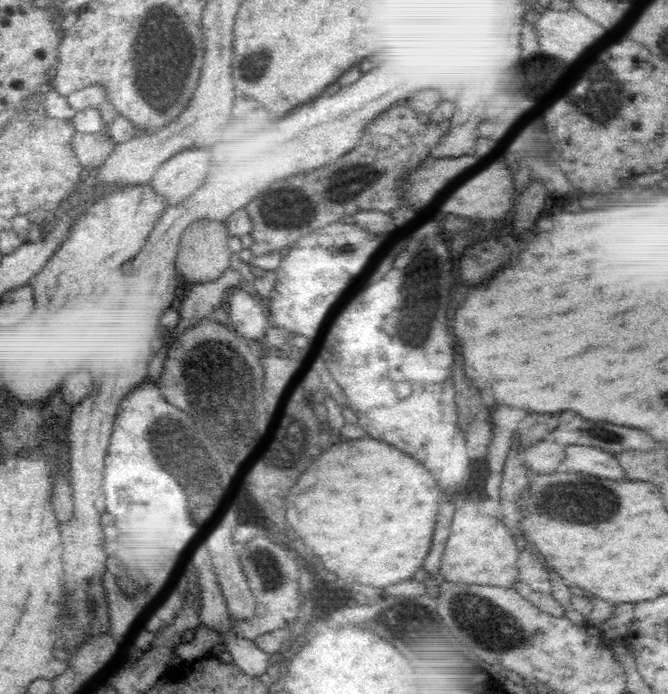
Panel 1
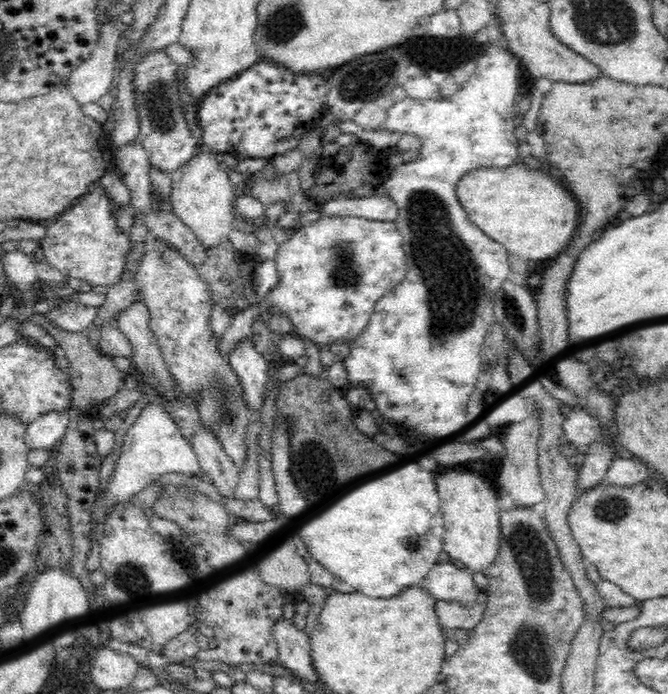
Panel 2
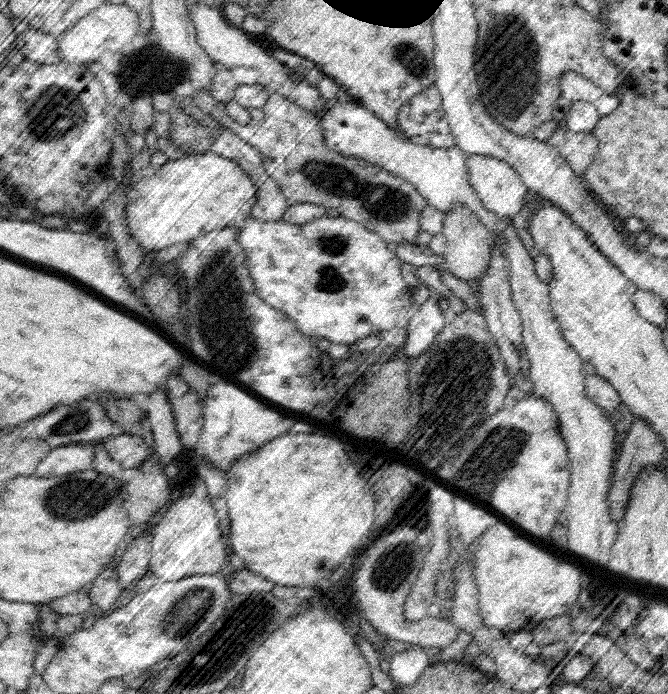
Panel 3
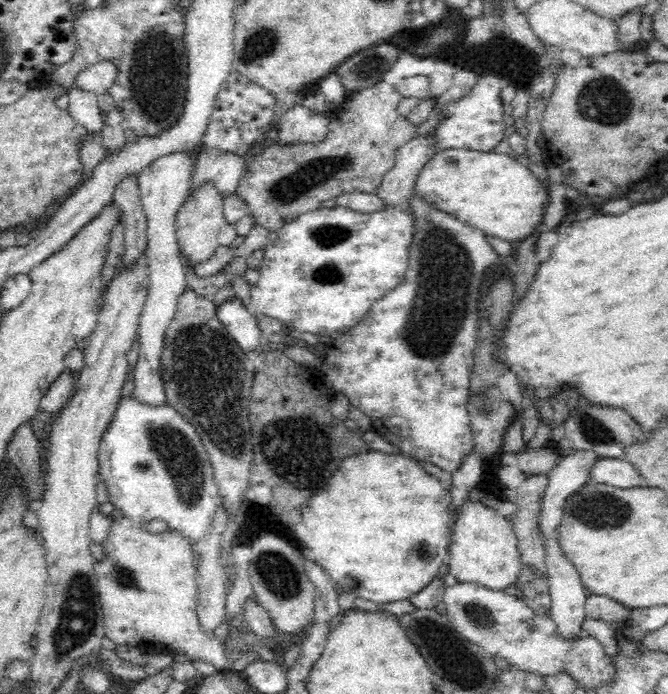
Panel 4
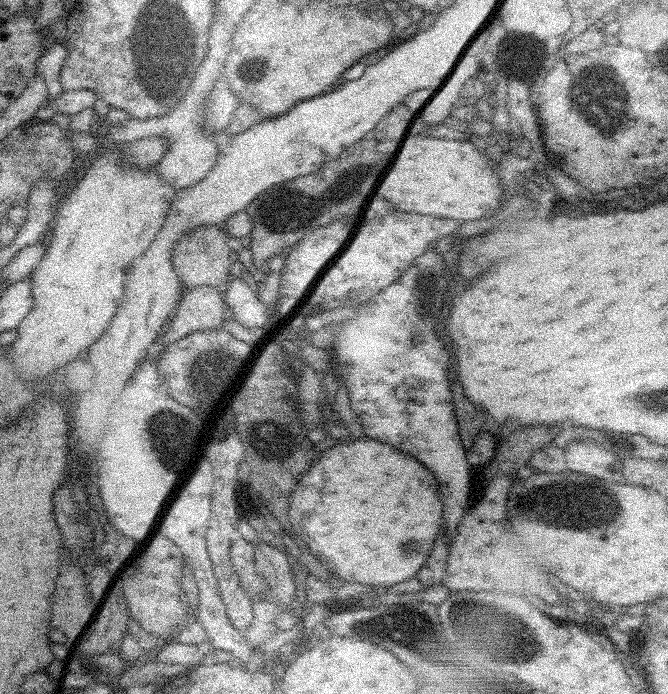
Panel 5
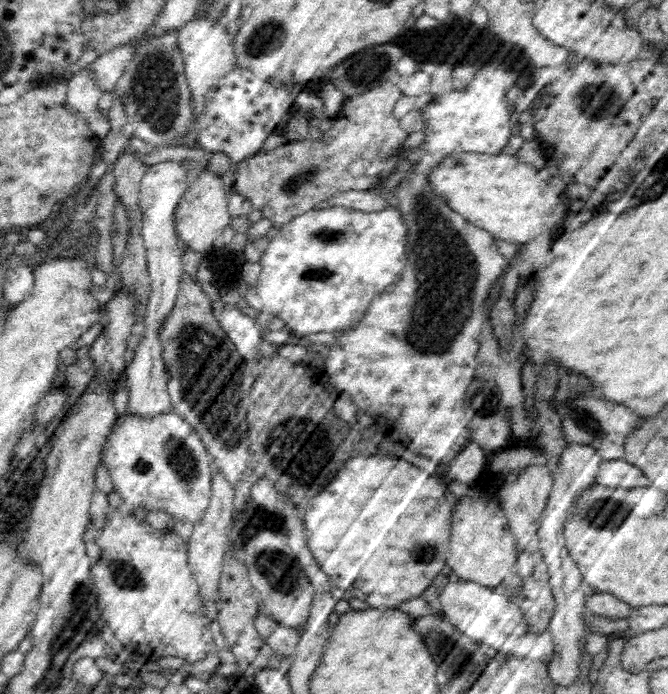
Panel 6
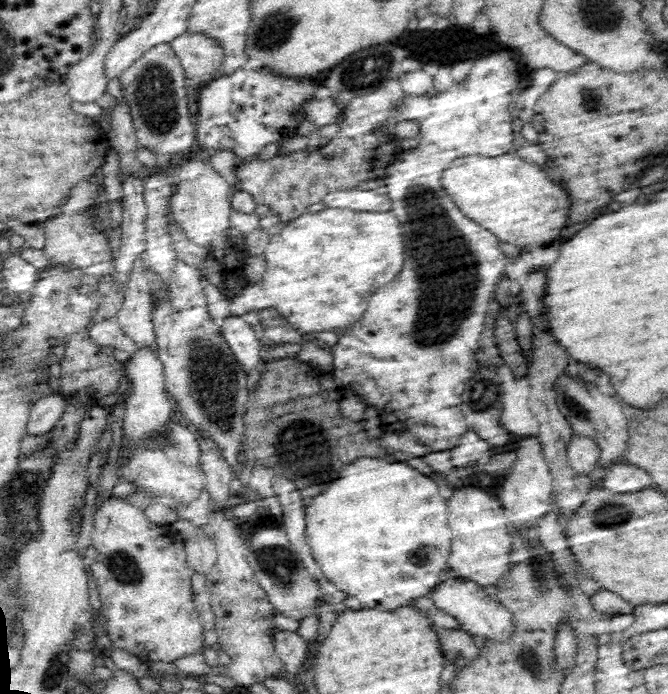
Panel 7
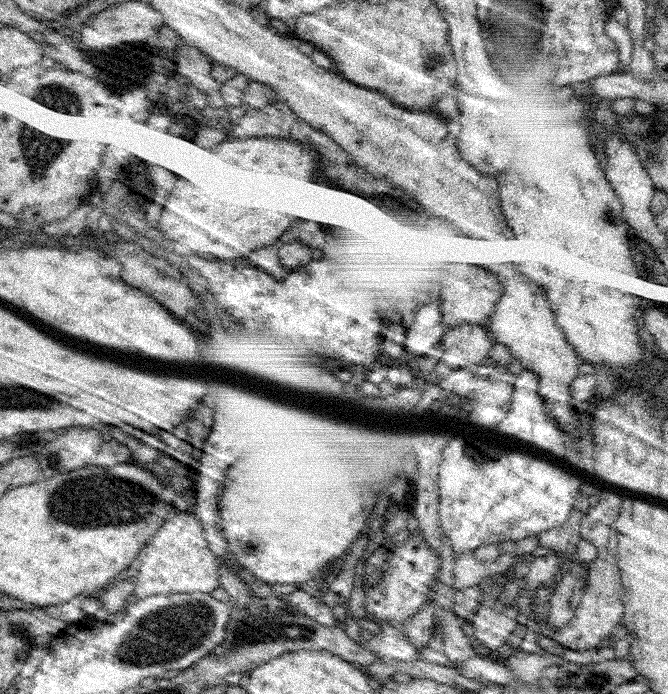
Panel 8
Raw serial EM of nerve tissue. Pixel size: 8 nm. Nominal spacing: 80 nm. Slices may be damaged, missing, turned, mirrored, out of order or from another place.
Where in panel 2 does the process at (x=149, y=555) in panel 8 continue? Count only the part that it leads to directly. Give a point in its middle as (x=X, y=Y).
(x=468, y=504)

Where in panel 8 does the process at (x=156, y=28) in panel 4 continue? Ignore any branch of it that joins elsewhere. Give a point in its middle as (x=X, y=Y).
(x=544, y=13)

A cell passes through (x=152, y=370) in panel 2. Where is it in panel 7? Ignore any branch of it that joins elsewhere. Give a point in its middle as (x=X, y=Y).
(x=135, y=316)

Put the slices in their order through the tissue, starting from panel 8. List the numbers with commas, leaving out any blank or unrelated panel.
8, 5, 1, 3, 4, 6, 7, 2

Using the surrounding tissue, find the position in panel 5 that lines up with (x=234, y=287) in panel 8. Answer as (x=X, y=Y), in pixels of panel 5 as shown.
(x=408, y=241)

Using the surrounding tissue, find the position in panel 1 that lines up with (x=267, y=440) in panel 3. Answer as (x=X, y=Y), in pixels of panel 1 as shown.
(x=398, y=447)

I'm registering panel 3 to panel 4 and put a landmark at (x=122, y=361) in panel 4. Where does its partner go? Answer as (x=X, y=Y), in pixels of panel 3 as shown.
(x=540, y=371)

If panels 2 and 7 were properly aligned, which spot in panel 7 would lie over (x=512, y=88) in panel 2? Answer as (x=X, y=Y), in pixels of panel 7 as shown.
(x=508, y=81)

